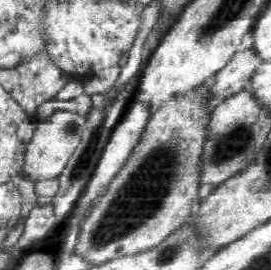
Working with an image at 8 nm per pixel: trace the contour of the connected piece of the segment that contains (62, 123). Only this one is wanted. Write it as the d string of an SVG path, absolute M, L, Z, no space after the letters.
M55 111L49 119L37 121L36 130L33 133L32 142L29 143L28 151L25 154L24 171L22 176L34 182L44 179L57 178L67 167L69 159L77 146L81 143L86 124L86 115L77 115L72 111Z

